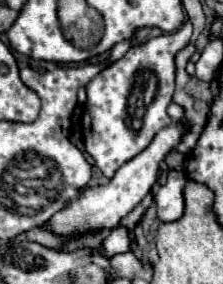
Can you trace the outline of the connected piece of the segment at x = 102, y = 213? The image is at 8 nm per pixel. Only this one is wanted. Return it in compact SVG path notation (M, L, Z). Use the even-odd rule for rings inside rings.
M179 123L175 125L169 125L165 129L161 129L155 139L151 141L151 145L141 151L135 159L127 161L117 173L115 177L107 183L107 185L101 185L101 187L89 187L83 191L83 195L71 203L67 203L59 213L55 213L51 217L49 223L45 223L43 227L45 229L51 229L53 233L59 233L59 235L67 235L67 233L83 233L83 231L93 231L93 229L111 229L115 227L127 213L131 213L139 203L141 199L151 191L151 187L155 185L157 181L157 171L159 171L159 163L165 159L165 155L175 149L175 145L179 143L183 135L183 127Z

